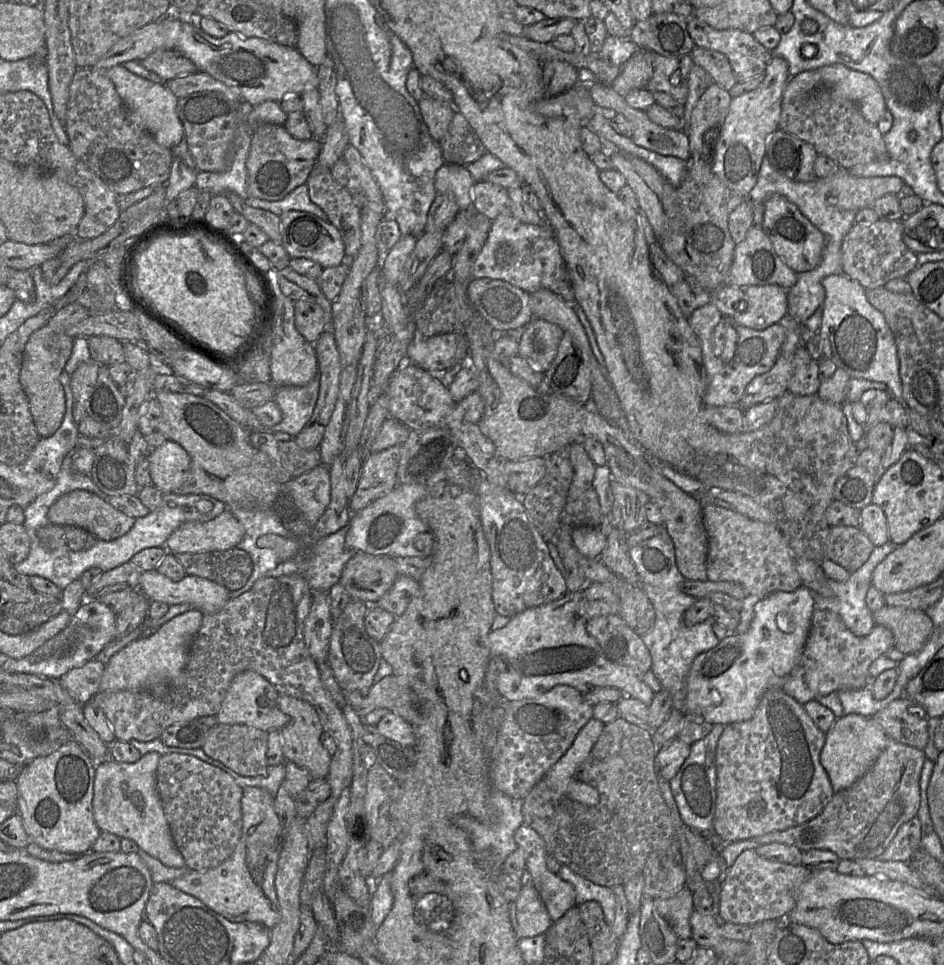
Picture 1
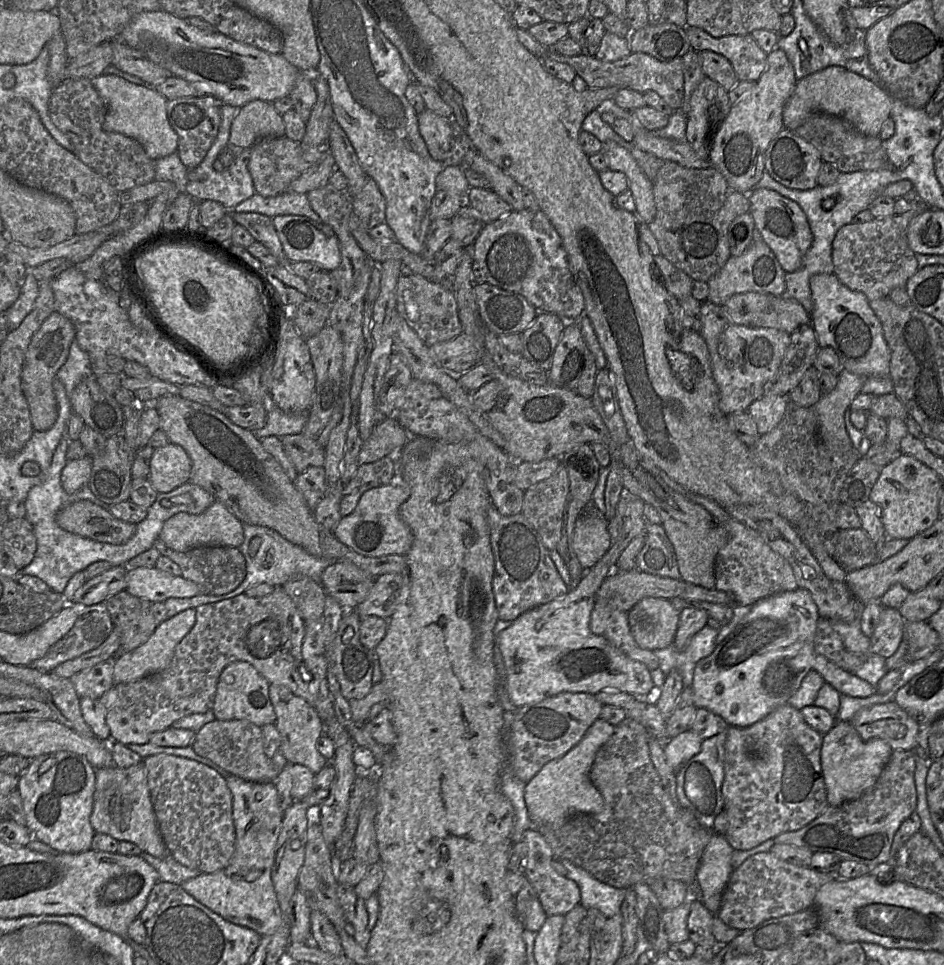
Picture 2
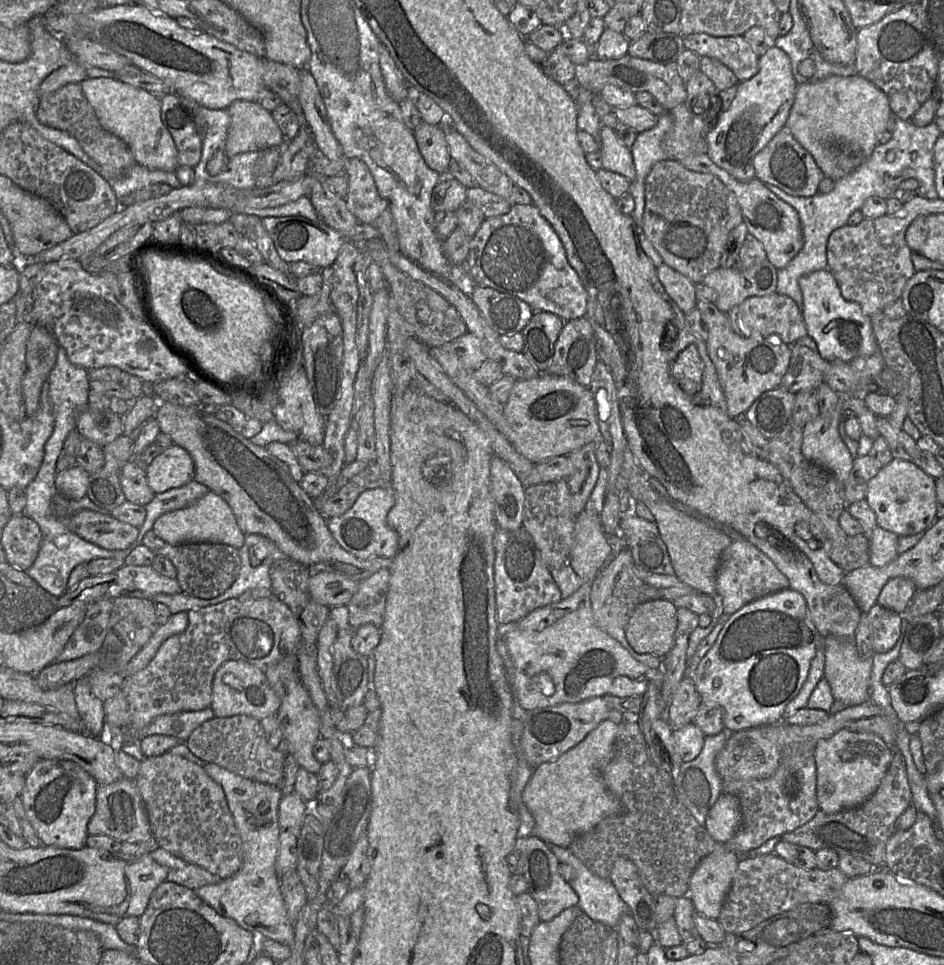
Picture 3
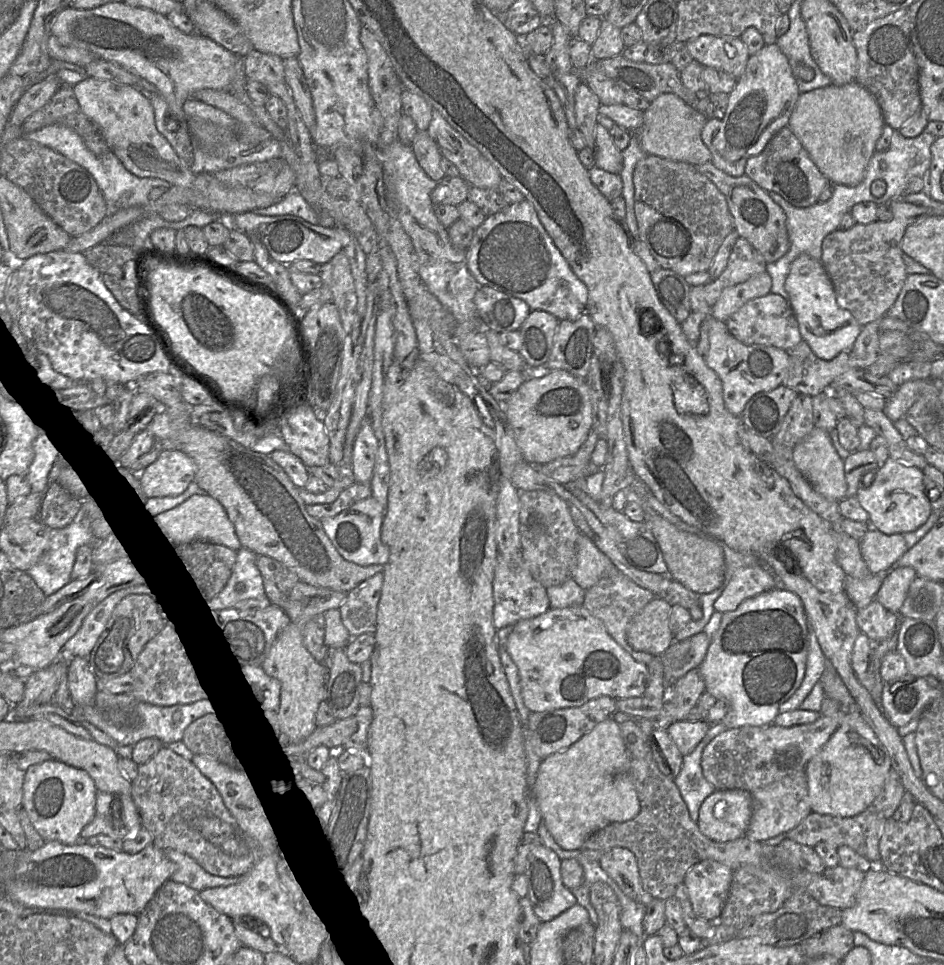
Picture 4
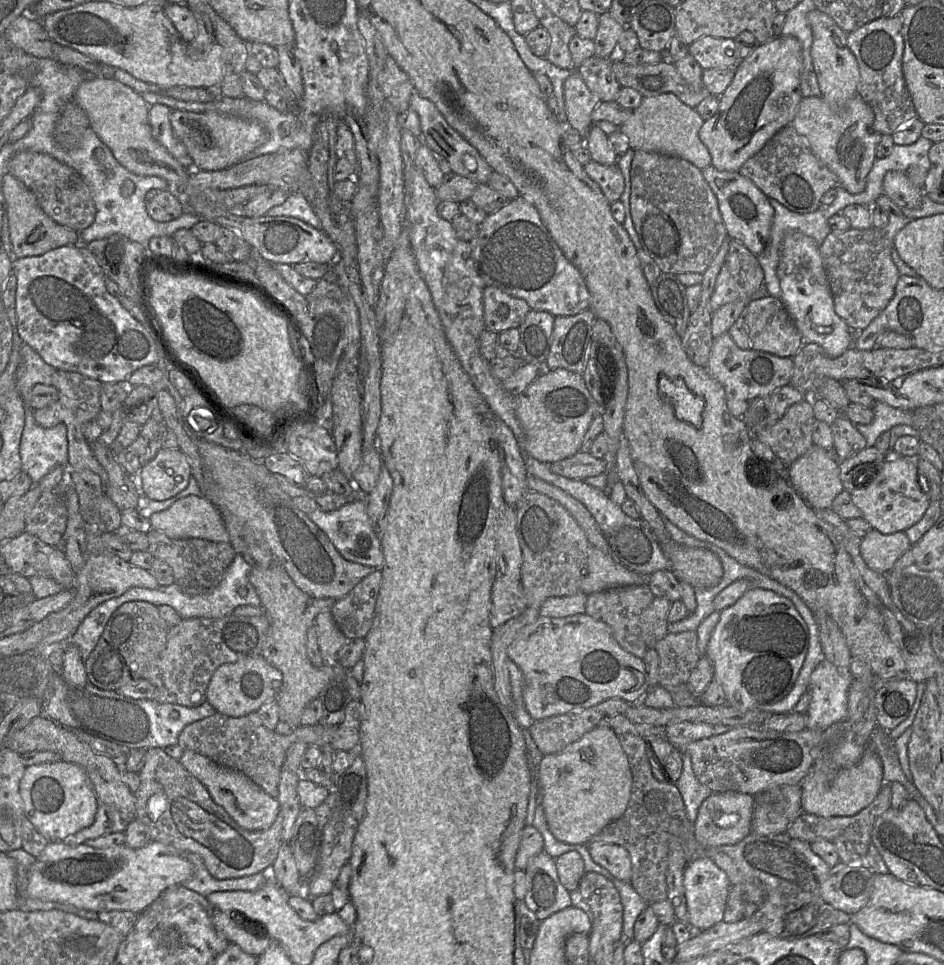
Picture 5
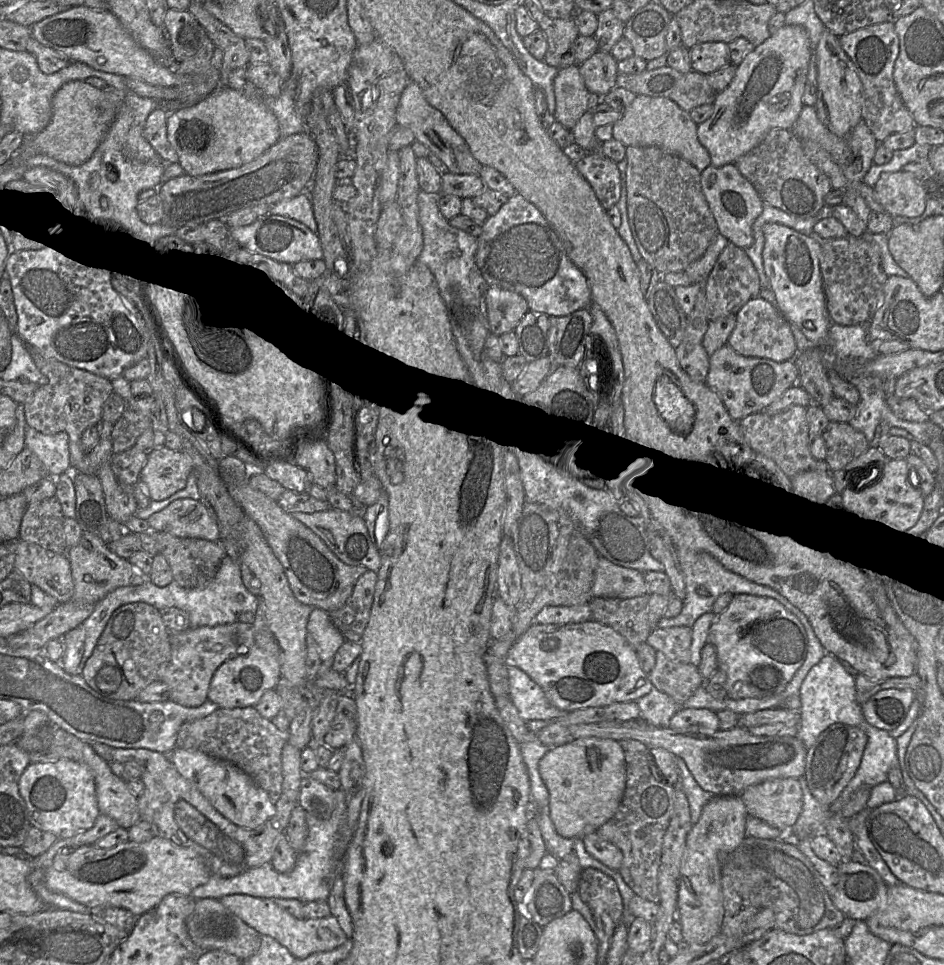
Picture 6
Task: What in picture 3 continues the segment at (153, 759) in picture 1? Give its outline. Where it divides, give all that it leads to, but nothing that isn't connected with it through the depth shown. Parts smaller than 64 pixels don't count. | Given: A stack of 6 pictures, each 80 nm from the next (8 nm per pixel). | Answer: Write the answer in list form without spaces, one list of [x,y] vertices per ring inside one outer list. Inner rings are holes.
[[[122,778],[111,784],[98,784],[96,808],[88,822],[88,835],[107,835],[119,842],[149,841],[152,839],[150,823],[135,780]]]

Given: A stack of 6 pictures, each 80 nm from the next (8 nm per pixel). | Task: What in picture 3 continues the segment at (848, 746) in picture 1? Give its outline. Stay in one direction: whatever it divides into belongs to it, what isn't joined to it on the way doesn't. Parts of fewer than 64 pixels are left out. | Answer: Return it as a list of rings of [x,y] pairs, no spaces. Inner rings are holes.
[[[843,728],[827,739],[818,741],[814,751],[816,763],[816,798],[819,810],[837,813],[856,808],[866,802],[877,790],[893,757],[893,747],[889,747],[877,735],[869,732],[855,732]]]

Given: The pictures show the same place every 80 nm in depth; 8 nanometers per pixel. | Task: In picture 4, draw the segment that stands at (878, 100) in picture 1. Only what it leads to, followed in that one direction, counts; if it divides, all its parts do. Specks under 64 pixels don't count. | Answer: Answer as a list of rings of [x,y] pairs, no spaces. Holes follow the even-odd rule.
[[[856,81],[800,93],[788,121],[788,127],[819,171],[832,184],[846,186],[856,186],[863,180],[884,126],[876,99]]]

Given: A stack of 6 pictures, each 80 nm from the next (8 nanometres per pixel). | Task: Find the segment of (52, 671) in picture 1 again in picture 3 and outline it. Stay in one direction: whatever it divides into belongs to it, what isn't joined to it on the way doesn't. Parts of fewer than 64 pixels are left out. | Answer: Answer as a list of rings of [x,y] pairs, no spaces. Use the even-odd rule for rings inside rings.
[[[102,599],[88,605],[84,619],[71,635],[54,663],[75,660],[97,652],[106,637],[111,610],[111,599]]]

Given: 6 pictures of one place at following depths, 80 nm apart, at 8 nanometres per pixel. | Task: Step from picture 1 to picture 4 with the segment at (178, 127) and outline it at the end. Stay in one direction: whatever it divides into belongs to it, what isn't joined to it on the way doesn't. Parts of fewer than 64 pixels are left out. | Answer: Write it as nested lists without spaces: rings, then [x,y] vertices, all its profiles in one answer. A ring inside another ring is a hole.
[[[88,77],[73,86],[82,112],[96,125],[110,150],[125,168],[141,178],[160,178],[172,186],[191,188],[197,175],[179,158],[157,130],[151,100],[136,87]]]

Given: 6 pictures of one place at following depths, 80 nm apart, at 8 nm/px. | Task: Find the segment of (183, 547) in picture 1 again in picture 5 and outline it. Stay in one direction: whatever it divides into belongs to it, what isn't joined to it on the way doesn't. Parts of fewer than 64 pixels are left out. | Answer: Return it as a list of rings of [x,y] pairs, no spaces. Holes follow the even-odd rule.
[[[189,495],[179,499],[169,508],[152,514],[149,521],[152,530],[161,531],[171,539],[200,538],[230,543],[230,536],[221,513],[205,496]]]

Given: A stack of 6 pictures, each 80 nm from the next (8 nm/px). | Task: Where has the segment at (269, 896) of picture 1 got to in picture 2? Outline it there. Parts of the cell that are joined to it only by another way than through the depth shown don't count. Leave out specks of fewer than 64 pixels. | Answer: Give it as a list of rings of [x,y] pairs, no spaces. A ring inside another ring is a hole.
[[[231,774],[225,777],[232,794],[235,851],[227,867],[214,873],[201,873],[180,886],[198,902],[225,920],[250,928],[260,936],[273,934],[283,923],[275,889],[272,867],[282,829],[283,810],[273,782],[255,783]]]

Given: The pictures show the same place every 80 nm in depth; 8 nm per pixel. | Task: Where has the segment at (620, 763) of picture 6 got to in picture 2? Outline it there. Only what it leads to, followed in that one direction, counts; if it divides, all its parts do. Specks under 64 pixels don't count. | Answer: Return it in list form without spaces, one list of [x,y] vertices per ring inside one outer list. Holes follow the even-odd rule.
[[[597,719],[585,732],[578,744],[563,756],[546,763],[541,770],[526,783],[524,798],[531,820],[531,829],[560,828],[571,816],[576,814],[599,813],[604,800],[602,794],[590,779],[590,770],[598,750],[614,733],[615,726],[605,720]]]

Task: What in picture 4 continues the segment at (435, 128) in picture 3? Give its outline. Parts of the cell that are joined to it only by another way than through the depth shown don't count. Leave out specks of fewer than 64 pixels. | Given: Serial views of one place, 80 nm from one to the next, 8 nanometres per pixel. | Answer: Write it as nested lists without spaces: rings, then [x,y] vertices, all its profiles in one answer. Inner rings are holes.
[[[427,130],[417,131],[412,142],[412,149],[425,173],[432,180],[439,182],[445,176],[441,168],[442,155]]]

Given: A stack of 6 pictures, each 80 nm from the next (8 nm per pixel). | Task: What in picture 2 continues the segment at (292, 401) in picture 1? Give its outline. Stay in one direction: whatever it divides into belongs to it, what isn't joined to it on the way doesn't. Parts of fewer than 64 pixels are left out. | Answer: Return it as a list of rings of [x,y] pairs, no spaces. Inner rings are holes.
[[[272,408],[267,413],[264,427],[253,434],[259,441],[268,436],[297,435],[302,432],[307,419],[308,413],[287,414],[279,408]]]

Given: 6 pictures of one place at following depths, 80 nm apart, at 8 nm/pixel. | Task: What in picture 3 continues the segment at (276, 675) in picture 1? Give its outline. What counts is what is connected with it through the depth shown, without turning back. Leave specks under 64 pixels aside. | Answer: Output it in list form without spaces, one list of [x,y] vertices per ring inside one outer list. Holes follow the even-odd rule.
[[[273,595],[248,602],[230,598],[216,605],[189,610],[186,630],[165,640],[150,663],[144,669],[125,677],[120,690],[103,702],[106,738],[116,746],[125,741],[134,742],[138,733],[158,716],[211,707],[213,677],[224,662],[243,660],[265,672],[269,665],[285,655],[296,653],[301,643],[302,635],[297,619],[289,607]]]

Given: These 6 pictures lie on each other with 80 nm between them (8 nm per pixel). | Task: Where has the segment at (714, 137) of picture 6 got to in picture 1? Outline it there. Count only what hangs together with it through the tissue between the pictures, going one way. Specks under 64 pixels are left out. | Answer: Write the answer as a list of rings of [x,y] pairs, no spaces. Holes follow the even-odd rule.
[[[773,55],[764,72],[762,83],[756,89],[732,99],[721,126],[712,169],[728,188],[744,197],[748,197],[756,185],[763,158],[766,156],[767,142],[779,129],[783,95],[789,79],[787,61]]]

